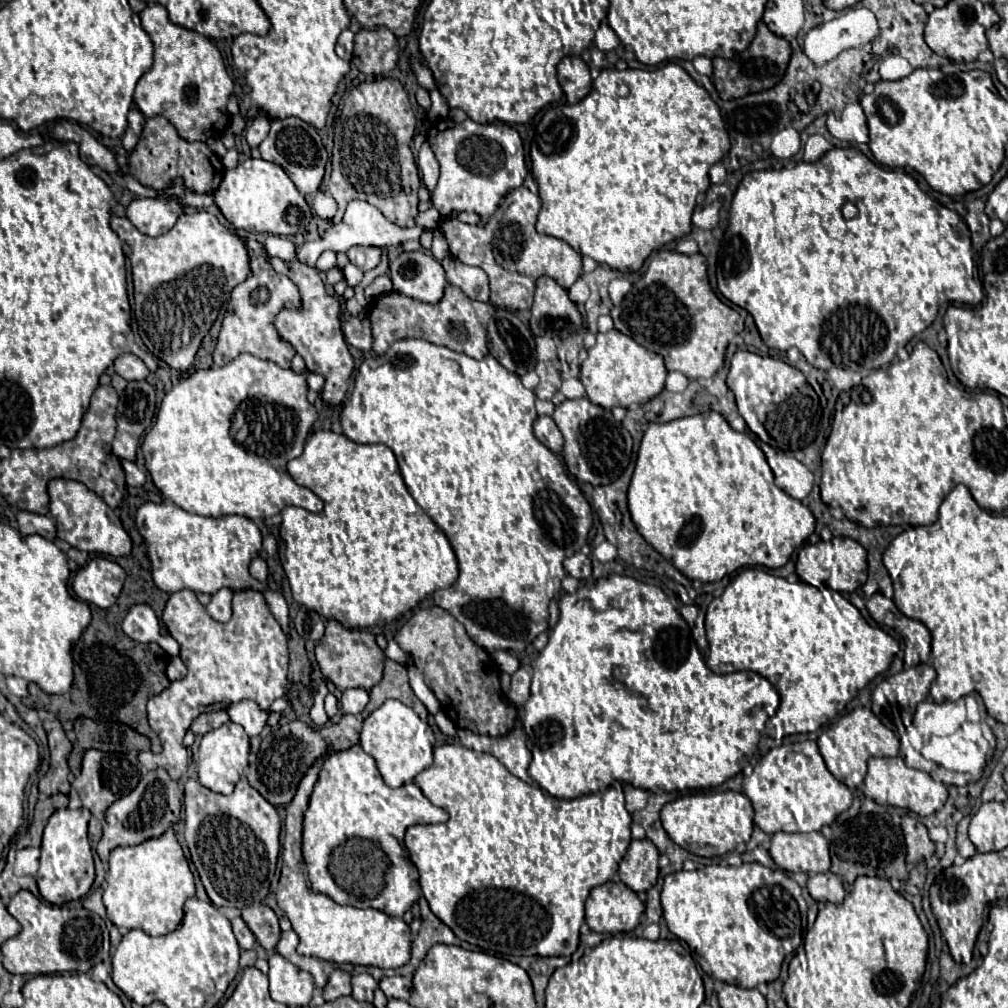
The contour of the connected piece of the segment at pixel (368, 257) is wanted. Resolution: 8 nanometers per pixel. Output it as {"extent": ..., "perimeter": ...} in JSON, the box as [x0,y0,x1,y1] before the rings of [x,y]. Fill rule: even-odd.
{"extent":[345,247,381,271],"perimeter":[[[351,247],[349,251],[345,251],[345,255],[361,271],[369,271],[369,269],[377,267],[381,261],[381,249],[379,247]]]}

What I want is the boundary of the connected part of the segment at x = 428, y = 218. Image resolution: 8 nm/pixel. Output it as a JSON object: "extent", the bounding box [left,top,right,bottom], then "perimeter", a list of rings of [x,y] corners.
{"extent":[415,209,441,229],"perimeter":[[[429,209],[429,211],[425,211],[425,213],[419,213],[415,221],[417,221],[417,225],[429,225],[429,227],[437,229],[439,223],[441,223],[441,215],[439,215],[437,209]]]}

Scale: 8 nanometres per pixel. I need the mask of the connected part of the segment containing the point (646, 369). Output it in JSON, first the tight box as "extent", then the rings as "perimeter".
{"extent":[579,329,667,409],"perimeter":[[[617,329],[607,333],[597,333],[597,343],[587,351],[579,379],[587,391],[591,403],[601,405],[605,409],[613,407],[629,407],[633,403],[647,403],[657,397],[665,387],[667,369],[663,365],[663,357],[647,351],[631,337],[623,335]]]}

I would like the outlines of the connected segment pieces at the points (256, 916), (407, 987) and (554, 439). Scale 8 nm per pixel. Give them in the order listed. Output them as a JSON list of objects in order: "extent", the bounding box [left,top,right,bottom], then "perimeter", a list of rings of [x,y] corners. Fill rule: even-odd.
[{"extent":[243,905,279,949],"perimeter":[[[251,905],[243,909],[243,921],[247,923],[247,927],[253,931],[253,935],[257,937],[257,941],[265,947],[265,949],[273,949],[279,941],[279,921],[277,915],[273,913],[271,907],[267,905]]]},{"extent":[379,975,411,1001],"perimeter":[[[403,975],[385,977],[385,979],[379,981],[379,989],[385,993],[387,999],[403,999],[403,1001],[409,1001],[409,995],[411,995],[411,979],[403,977]]]},{"extent":[533,415,563,451],"perimeter":[[[539,415],[533,427],[535,427],[535,437],[537,437],[545,447],[549,447],[551,451],[561,451],[561,447],[563,447],[563,437],[561,437],[561,431],[557,429],[555,421],[553,421],[549,415]]]}]

